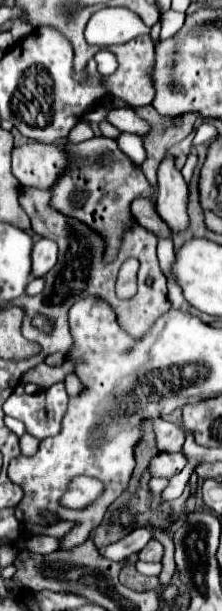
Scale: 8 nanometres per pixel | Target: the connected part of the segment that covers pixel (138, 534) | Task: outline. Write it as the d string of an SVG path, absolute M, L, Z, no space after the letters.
M153 524L139 526L139 528L131 530L129 534L125 534L119 542L109 544L109 546L101 548L99 552L101 552L105 558L109 558L109 560L115 560L115 562L117 562L117 560L123 560L123 558L127 558L127 556L131 556L131 554L137 554L137 552L153 538L153 530L155 530Z

